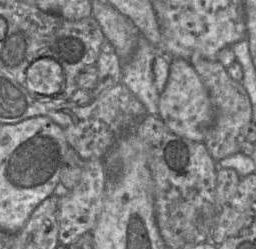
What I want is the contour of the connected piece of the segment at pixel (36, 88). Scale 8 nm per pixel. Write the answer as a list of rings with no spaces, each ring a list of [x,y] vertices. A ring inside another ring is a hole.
[[[40,58],[27,68],[25,88],[28,92],[52,96],[61,91],[64,81],[64,70],[56,60]]]

